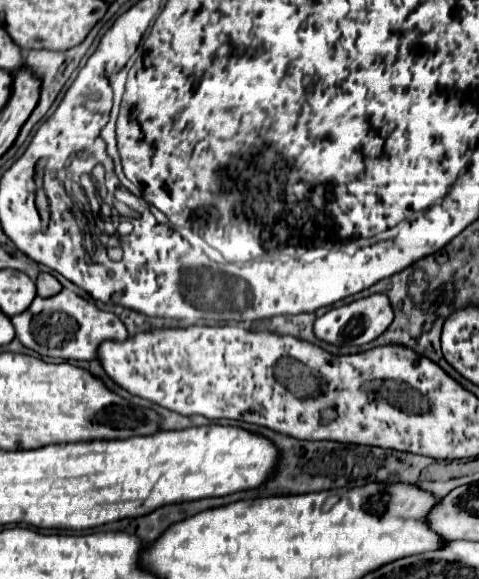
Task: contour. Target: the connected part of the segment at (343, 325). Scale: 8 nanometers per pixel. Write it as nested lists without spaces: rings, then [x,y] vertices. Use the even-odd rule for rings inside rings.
[[[371,294],[367,298],[355,300],[351,304],[343,304],[337,308],[331,308],[329,312],[325,312],[321,318],[315,320],[313,324],[313,334],[333,346],[363,346],[371,340],[375,340],[377,336],[381,336],[389,324],[393,320],[393,312],[391,312],[391,304],[387,300],[385,294]]]

